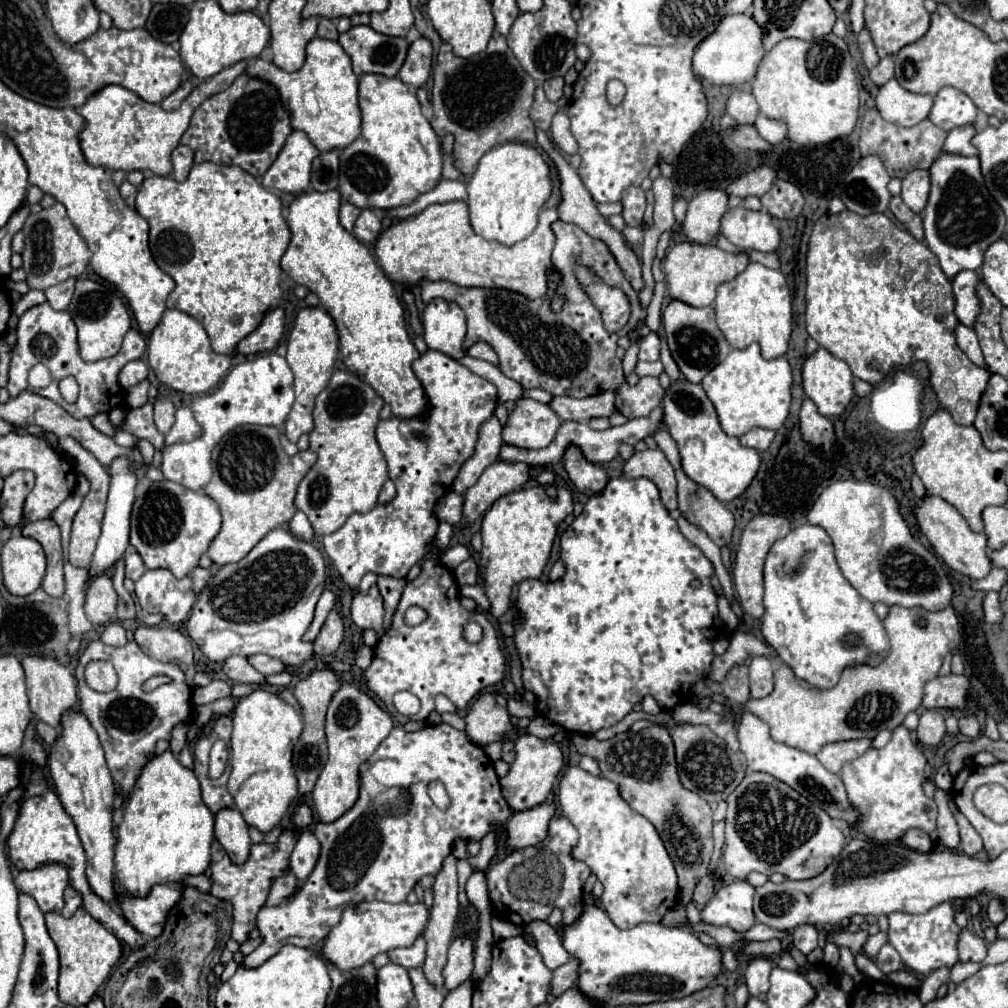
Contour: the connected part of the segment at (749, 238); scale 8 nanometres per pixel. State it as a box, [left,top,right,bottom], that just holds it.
[721,207,779,253]

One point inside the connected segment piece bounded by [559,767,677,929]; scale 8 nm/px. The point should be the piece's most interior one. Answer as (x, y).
(622, 847)

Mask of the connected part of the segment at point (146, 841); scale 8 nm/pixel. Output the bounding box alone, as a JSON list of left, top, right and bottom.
[115,751,215,897]

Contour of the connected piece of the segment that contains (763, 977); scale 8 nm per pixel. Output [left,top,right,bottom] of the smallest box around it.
[745,957,773,997]

